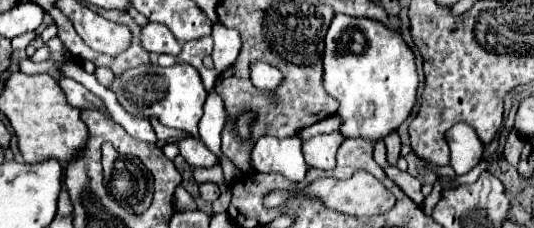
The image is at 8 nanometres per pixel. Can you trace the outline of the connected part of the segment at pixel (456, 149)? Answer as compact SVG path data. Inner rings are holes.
M457 123L453 129L445 133L445 139L451 151L449 165L453 167L455 175L469 173L481 161L485 145L471 125Z

